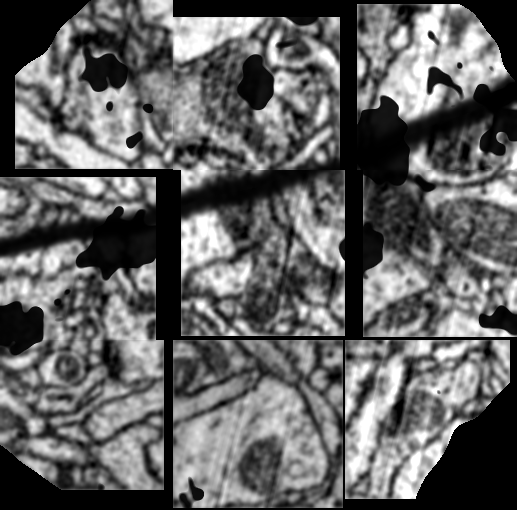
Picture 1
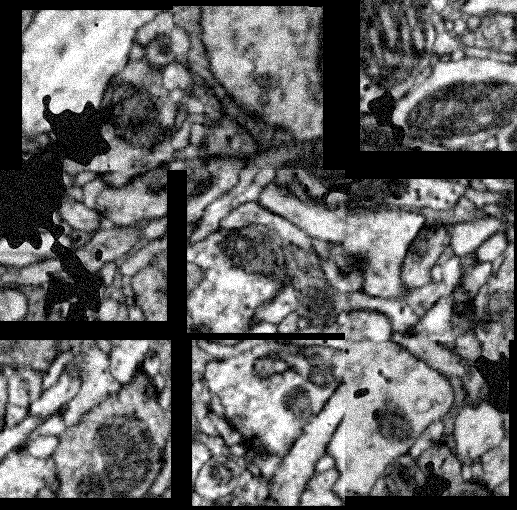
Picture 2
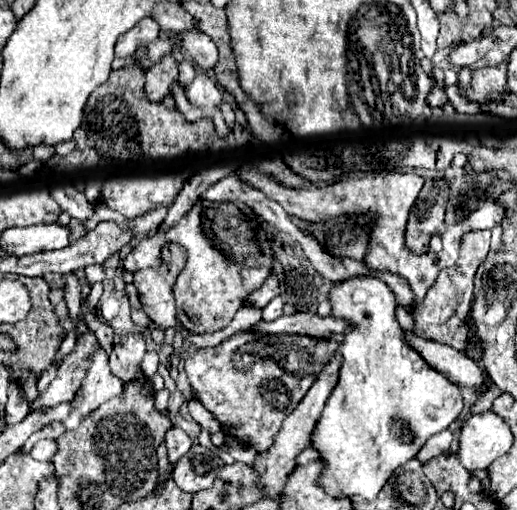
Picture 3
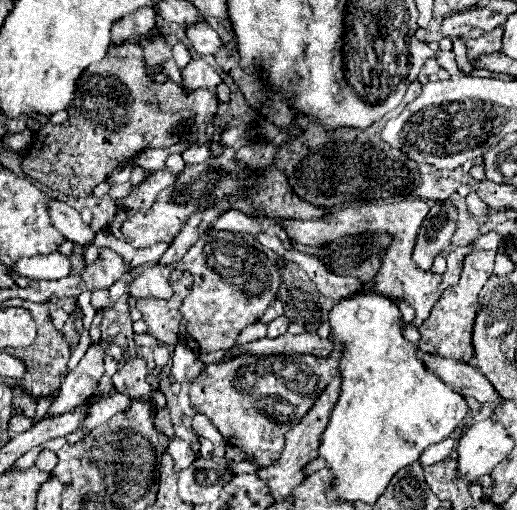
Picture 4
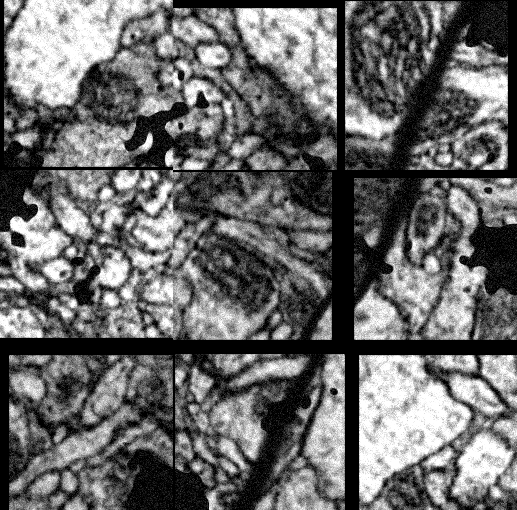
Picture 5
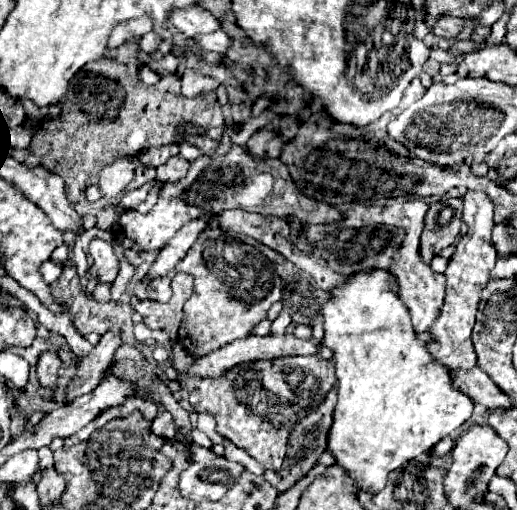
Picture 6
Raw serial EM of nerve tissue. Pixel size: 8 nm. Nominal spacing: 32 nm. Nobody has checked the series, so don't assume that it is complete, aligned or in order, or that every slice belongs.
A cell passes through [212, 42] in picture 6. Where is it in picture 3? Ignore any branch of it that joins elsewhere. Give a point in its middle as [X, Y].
[203, 51]

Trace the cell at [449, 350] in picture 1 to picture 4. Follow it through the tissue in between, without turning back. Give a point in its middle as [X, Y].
[399, 278]

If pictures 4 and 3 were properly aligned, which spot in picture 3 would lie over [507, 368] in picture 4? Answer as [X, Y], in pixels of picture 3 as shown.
[505, 358]

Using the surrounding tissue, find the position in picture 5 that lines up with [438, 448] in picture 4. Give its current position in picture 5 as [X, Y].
[438, 456]

